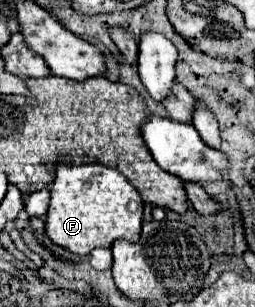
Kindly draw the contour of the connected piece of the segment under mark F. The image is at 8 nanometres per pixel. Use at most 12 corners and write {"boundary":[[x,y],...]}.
{"boundary":[[101,163],[59,165],[45,231],[85,257],[135,243],[143,203]]}

